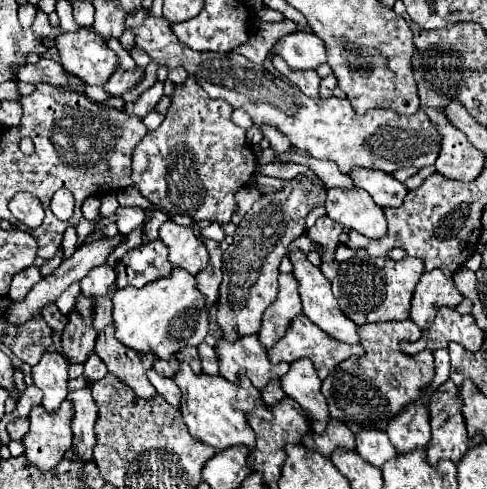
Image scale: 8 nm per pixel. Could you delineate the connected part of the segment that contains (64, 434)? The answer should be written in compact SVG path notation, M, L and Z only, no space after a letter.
M64 401L56 413L46 413L42 405L34 407L28 417L30 431L22 439L22 457L26 457L26 461L30 461L42 473L50 471L72 445L72 415L74 409L70 401Z

